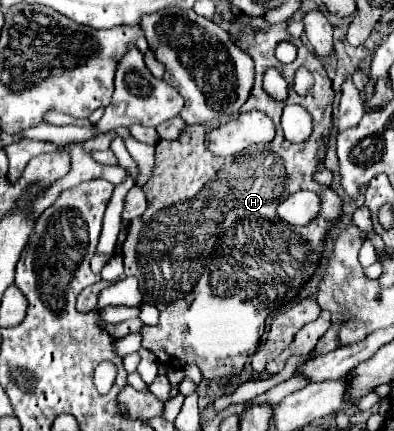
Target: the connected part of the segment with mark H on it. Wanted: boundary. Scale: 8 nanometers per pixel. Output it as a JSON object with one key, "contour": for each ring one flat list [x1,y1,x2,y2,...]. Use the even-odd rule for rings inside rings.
{"contour":[[245,16,233,18,233,22,243,24,245,28,237,34,231,36,231,40,245,50,253,60,255,60,255,86,251,92,251,98,240,108,239,113,255,108,263,110,277,126,277,136,271,144,265,144,257,152,247,152,247,154,237,154,227,158,227,168,223,168,225,159,213,156,207,152,203,144,203,136,209,130,209,124,195,124,195,126,185,126,181,136,177,140,159,140,155,148,155,172,153,178,143,186,143,192,147,196,147,210,141,218,133,218,129,222,129,232,127,240,121,246,123,254,123,264,125,264,125,274,135,276,139,280,141,294,145,296,145,302,155,304,159,310,159,324,157,326,143,326,141,336,143,336,143,348,151,350,157,360,167,366,167,368,183,368,187,364,197,364,205,380,215,380,215,378,233,378,241,374,247,358,259,348,259,340,265,330,265,320,267,316,293,302,301,288,313,278,315,270,321,264,321,256,325,250,325,236,337,226,343,214,343,200,337,192,331,188,319,186,313,180,313,174,317,172,319,166,319,140,329,142,329,130,333,128,331,124,331,104,333,104,333,88,331,80,321,64,321,60,305,48,305,44,299,38,293,38,287,32,287,24,273,24,267,26,267,30,257,30,253,26,245,24],[279,40,289,40,297,46,299,54,297,60,291,64,281,64,273,56,273,50],[281,66,281,76,289,84,289,96,283,102,277,102,267,96,263,90,263,74,267,68,277,68],[299,66,307,66,313,76,315,76,315,86,311,90,311,96,301,98,295,92,291,92,293,84,293,72],[285,104,301,104,307,108,307,112,313,116,313,134,307,140,307,144,289,144,283,138,279,120],[297,190,313,190,321,196,323,208,327,208,327,216,319,216,311,226,307,228,295,228,277,216,277,206,291,196],[249,250,257,252,257,262,253,262,253,274,249,280],[249,286,255,286,259,292,259,300,255,300,255,308,267,312,267,316,249,316]]}

